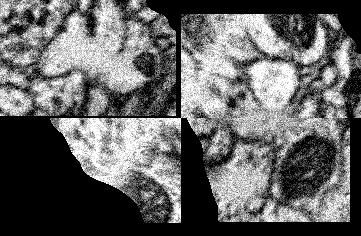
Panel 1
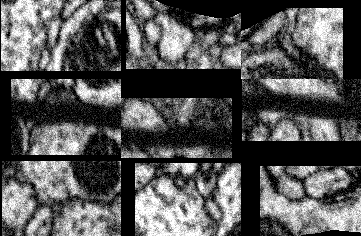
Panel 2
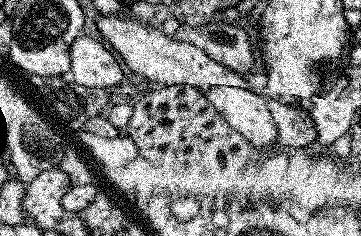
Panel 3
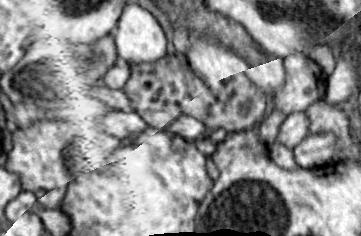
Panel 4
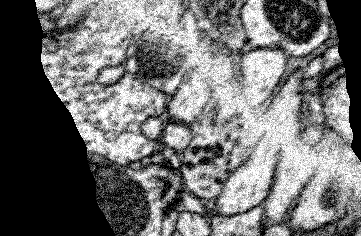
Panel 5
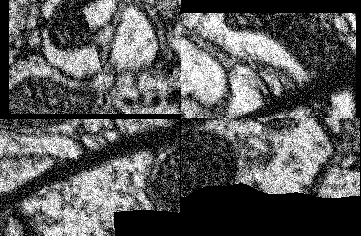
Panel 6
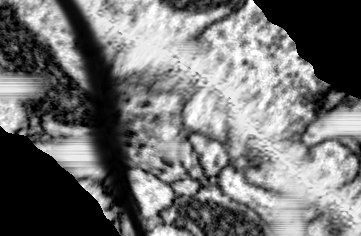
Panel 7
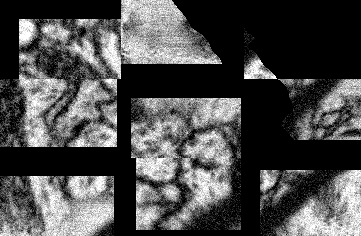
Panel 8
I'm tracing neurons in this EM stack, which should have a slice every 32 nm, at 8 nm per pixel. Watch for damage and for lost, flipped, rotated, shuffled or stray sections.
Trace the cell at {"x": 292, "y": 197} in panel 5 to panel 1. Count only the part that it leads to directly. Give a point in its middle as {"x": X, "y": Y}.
{"x": 108, "y": 16}

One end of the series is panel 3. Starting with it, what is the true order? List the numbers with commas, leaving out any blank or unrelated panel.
3, 5, 1, 4, 2, 6, 7, 8

